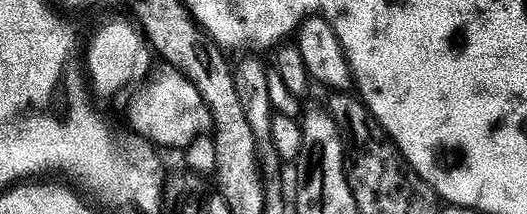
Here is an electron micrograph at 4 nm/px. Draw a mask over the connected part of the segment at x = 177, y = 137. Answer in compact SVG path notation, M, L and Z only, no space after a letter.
M165 67L162 70L157 78L154 76L144 86L146 89L129 109L129 119L134 131L142 133L139 135L154 146L184 151L197 137L208 134L214 128L213 115L205 102L205 94L200 93L178 69Z

